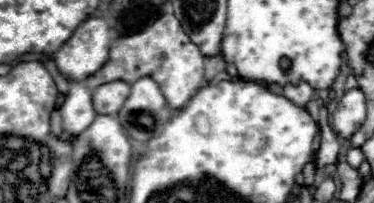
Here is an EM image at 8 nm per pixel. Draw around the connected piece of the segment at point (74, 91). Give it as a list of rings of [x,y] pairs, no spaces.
[[[70,83],[70,93],[60,107],[62,127],[70,135],[80,135],[94,121],[96,111],[92,107],[92,93],[82,83]]]

